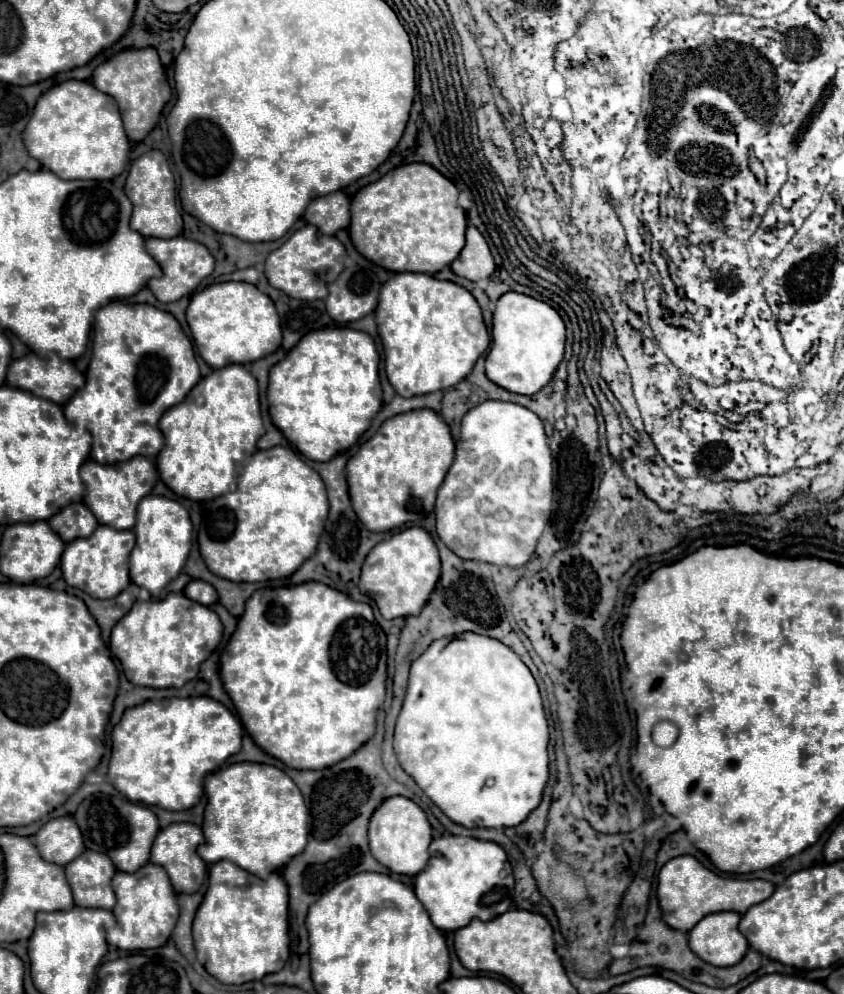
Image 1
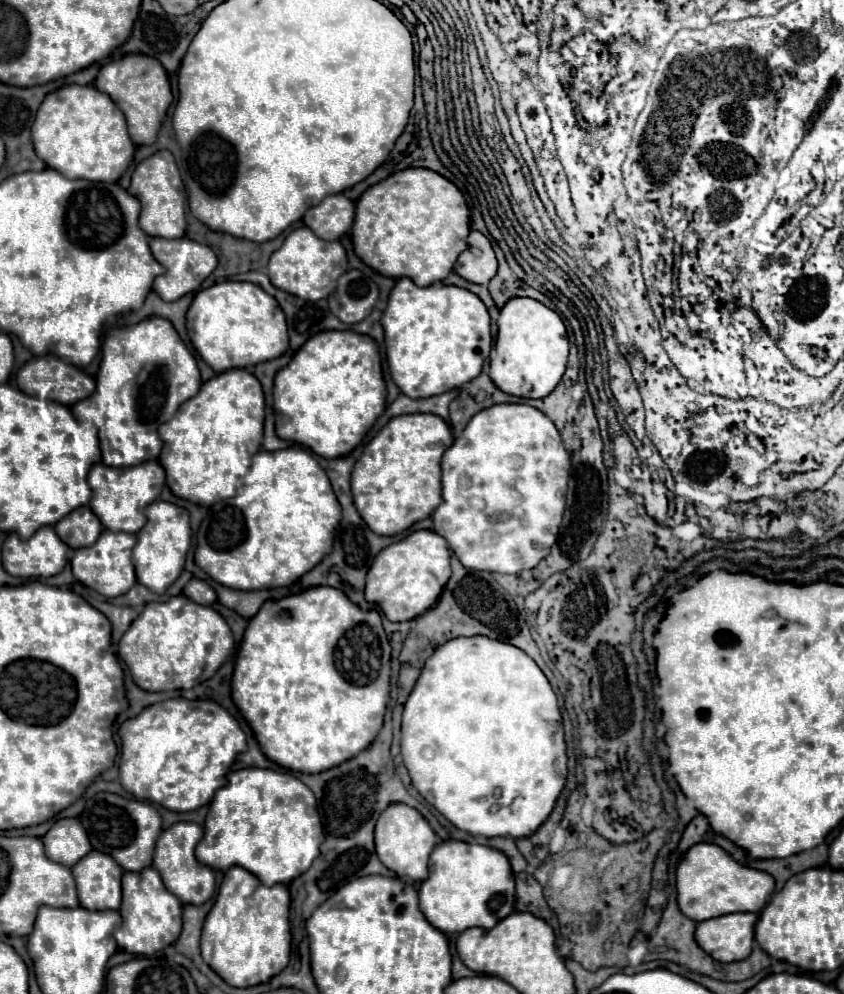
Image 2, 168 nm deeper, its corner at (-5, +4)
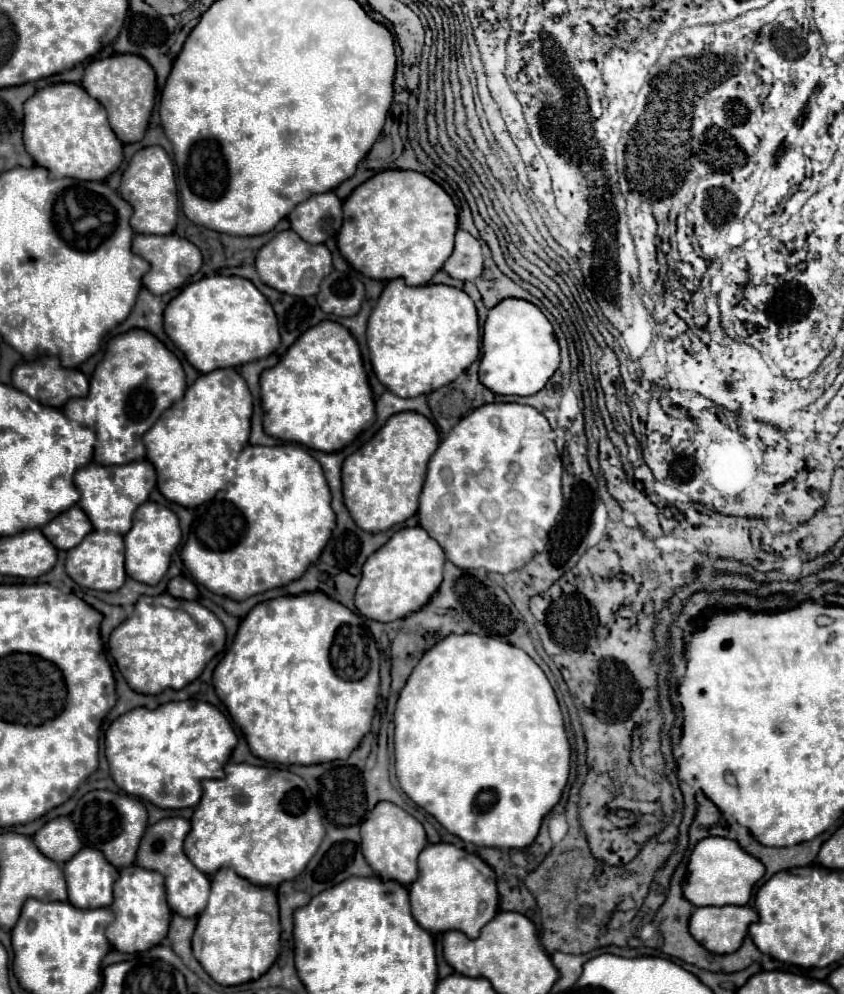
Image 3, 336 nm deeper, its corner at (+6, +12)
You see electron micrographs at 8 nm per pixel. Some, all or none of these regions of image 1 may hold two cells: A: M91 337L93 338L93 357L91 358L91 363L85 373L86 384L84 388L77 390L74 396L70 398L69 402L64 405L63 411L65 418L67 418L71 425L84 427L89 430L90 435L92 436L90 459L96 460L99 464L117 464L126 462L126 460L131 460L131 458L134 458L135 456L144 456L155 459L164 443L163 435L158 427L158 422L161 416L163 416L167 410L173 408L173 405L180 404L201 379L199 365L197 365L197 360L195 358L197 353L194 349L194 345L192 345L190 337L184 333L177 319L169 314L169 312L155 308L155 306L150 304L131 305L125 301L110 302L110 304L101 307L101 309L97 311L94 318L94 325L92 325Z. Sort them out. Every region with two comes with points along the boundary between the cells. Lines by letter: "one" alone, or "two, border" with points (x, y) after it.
A: one

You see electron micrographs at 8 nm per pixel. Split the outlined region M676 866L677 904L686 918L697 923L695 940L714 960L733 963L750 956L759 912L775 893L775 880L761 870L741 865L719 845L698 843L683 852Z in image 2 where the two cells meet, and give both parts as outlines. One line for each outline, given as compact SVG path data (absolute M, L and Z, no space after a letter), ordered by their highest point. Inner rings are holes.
M698 843L683 852L676 866L677 904L686 918L695 923L733 912L759 912L775 893L775 880L761 870L741 865L719 845Z
M733 912L698 922L695 929L696 943L718 962L739 962L752 953L756 921L756 913Z

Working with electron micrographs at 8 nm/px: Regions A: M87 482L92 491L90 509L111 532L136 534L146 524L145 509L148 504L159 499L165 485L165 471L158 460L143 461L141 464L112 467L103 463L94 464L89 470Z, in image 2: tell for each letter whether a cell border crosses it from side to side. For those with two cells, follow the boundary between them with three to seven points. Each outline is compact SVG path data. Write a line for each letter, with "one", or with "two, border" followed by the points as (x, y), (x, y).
A: one

